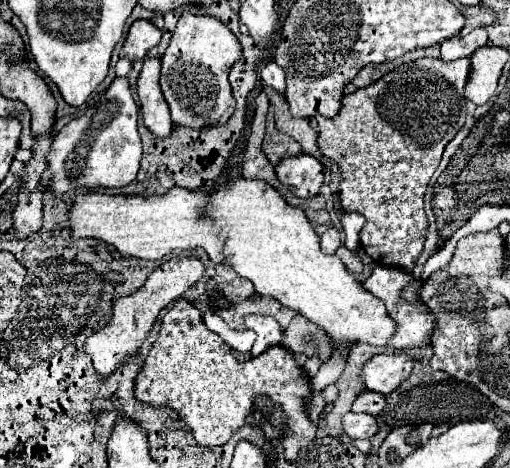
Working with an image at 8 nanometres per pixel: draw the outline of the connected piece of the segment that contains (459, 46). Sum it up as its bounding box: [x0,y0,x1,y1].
[441,28,487,60]

